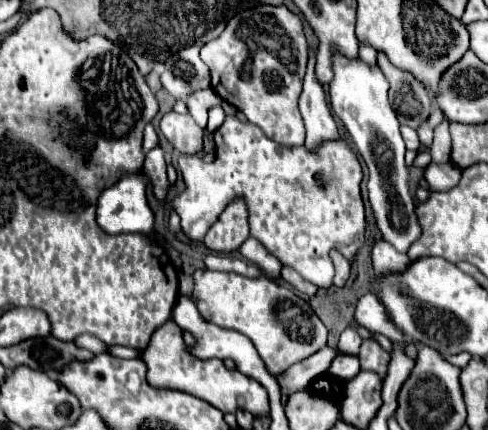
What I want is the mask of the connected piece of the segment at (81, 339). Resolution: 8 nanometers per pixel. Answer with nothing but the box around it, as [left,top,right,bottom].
[74,334,108,354]

